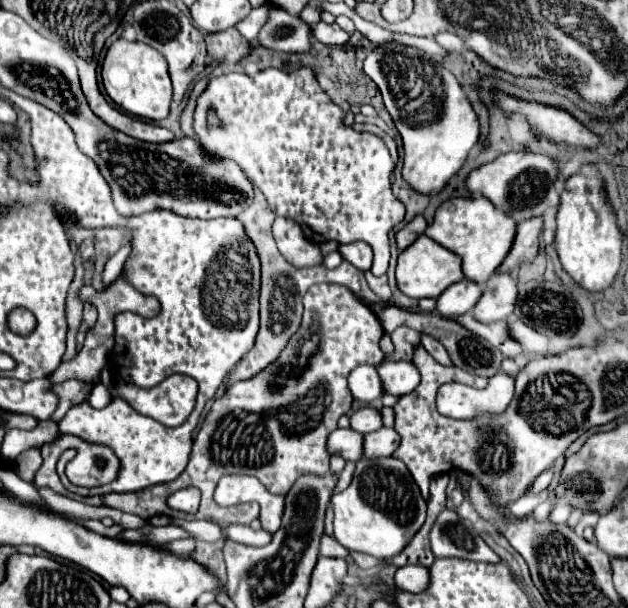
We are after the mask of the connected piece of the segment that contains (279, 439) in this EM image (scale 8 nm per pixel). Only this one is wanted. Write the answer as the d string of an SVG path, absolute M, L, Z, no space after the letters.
M321 283L313 285L305 297L305 325L291 337L279 361L269 365L257 377L239 381L229 387L227 393L215 399L203 427L193 443L191 461L187 469L169 483L171 491L183 487L201 489L199 513L181 513L169 509L165 497L155 497L151 489L141 489L135 493L109 493L103 497L81 497L69 493L55 471L55 463L61 453L75 439L71 435L59 435L55 441L41 447L43 465L35 475L37 487L51 487L53 491L67 495L71 499L89 505L107 505L121 509L125 513L151 519L155 513L171 515L181 519L205 519L221 529L229 525L249 525L259 517L259 507L219 507L213 501L213 489L223 475L245 473L261 479L269 493L285 495L293 487L293 481L305 473L325 475L329 471L329 455L325 451L325 441L333 429L337 429L337 419L351 409L353 397L347 389L347 377L357 365L379 365L385 353L379 347L383 327L375 313L345 285Z

